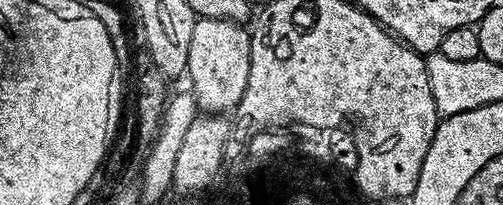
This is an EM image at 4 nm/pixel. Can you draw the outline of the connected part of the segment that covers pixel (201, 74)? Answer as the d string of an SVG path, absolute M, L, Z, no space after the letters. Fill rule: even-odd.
M218 18L197 19L194 34L190 34L190 54L186 80L189 80L190 91L196 96L196 106L204 114L228 114L235 109L246 90L246 82L250 78L250 50L252 38L244 24L235 24L233 20Z

